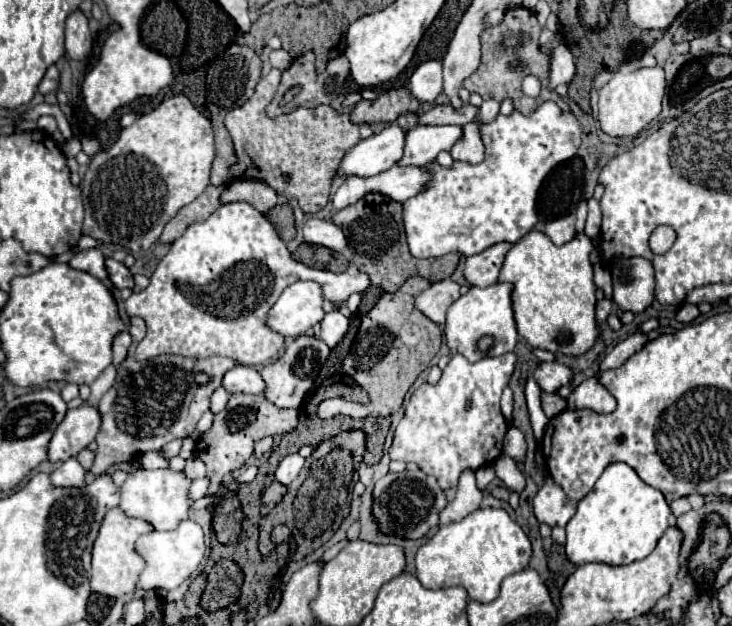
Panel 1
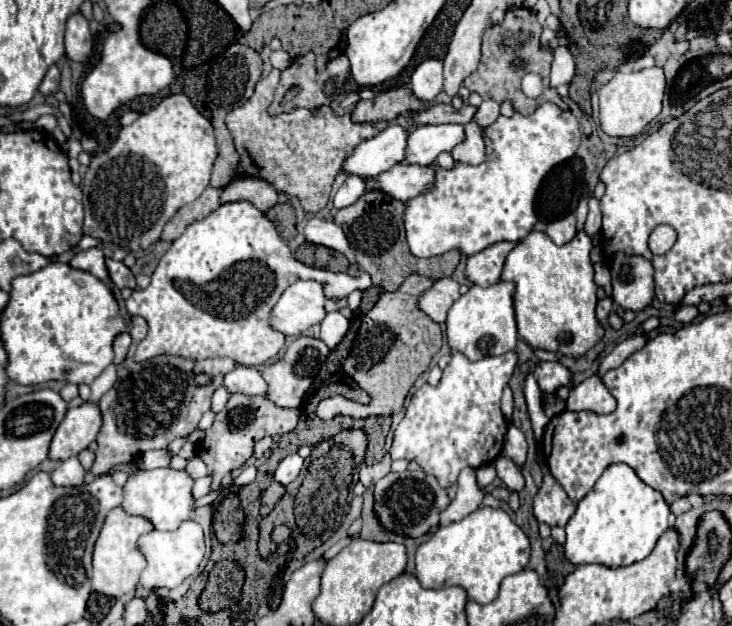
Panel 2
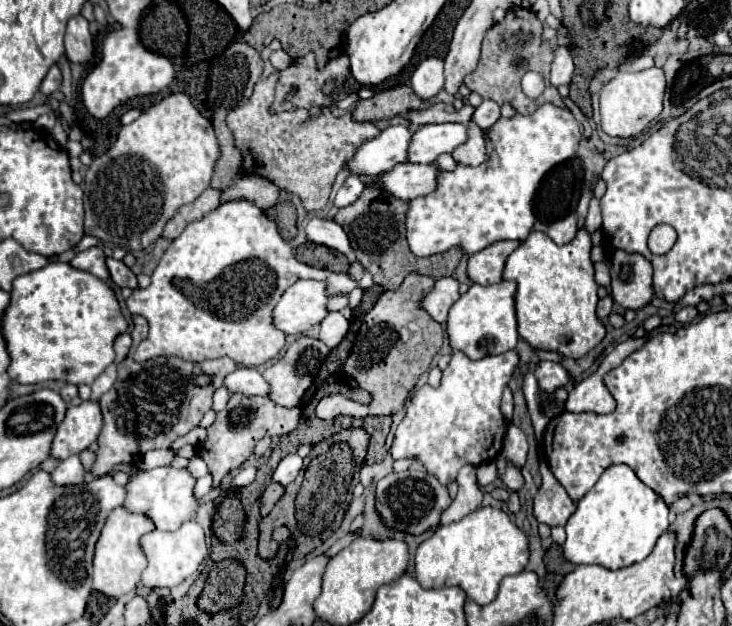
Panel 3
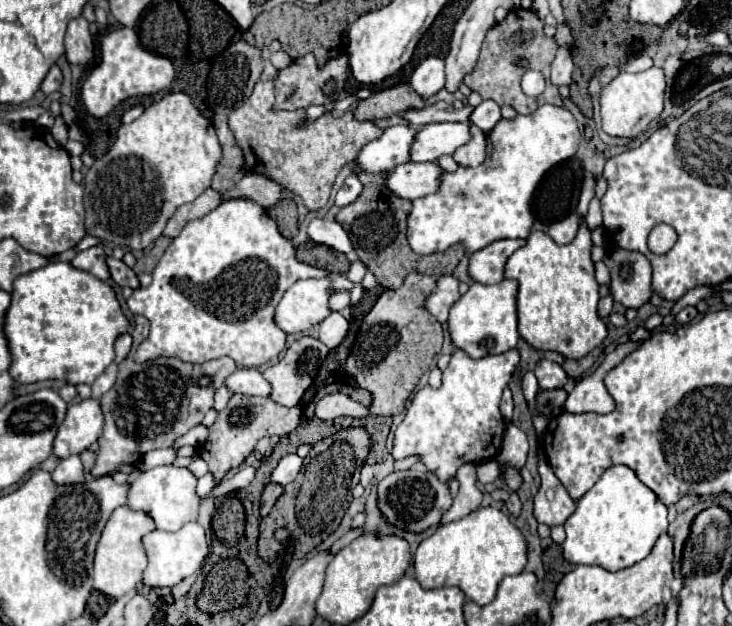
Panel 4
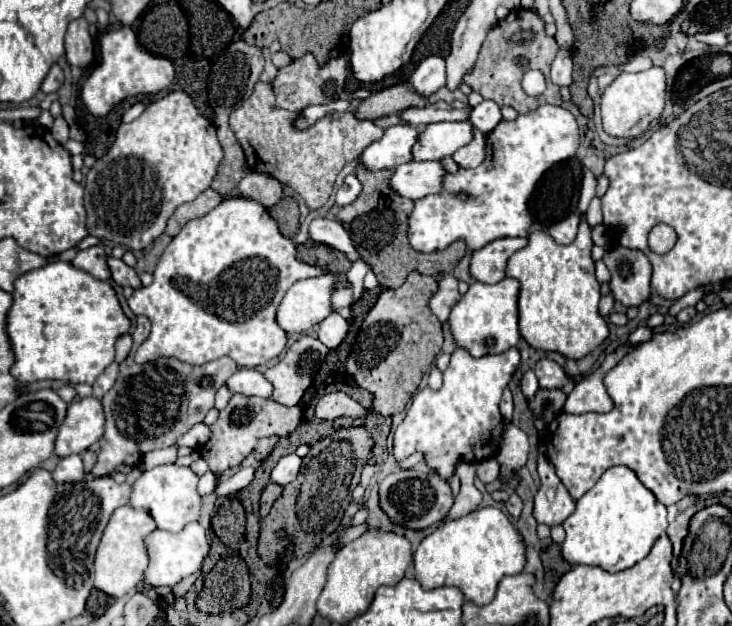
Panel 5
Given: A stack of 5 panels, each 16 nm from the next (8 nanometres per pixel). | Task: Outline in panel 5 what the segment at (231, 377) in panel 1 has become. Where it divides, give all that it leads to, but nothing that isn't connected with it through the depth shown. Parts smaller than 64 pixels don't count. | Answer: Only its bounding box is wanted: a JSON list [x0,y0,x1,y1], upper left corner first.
[226,368,274,398]

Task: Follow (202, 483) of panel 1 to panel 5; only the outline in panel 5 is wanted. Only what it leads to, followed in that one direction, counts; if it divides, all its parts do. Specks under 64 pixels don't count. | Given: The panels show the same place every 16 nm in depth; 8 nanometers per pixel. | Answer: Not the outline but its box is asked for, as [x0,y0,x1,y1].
[198,470,220,496]

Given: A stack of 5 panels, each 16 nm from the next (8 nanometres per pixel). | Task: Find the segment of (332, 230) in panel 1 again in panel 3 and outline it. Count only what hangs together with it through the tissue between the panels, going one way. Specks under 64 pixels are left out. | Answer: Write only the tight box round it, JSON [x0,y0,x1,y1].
[306,218,356,262]

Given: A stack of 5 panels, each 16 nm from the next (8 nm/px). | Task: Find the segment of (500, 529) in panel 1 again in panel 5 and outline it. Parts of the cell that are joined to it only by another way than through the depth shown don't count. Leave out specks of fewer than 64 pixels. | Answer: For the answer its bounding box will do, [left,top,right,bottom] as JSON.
[414,508,524,606]

